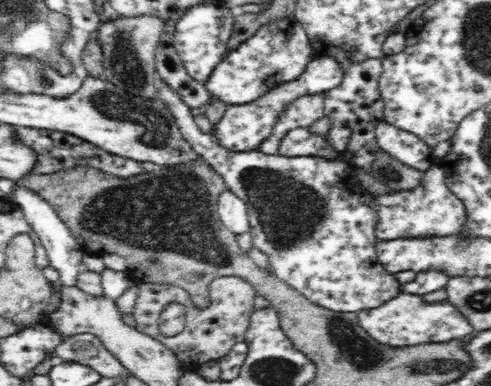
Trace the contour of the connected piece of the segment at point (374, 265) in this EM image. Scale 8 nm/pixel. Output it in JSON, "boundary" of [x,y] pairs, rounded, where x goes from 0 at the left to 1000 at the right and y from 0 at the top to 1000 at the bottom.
{"boundary":[[[326,207],[322,262],[344,280],[391,389],[452,456],[460,490],[497,521],[515,640],[546,663],[554,707],[574,731],[633,785],[713,813],[778,795],[817,759],[819,736],[804,710],[782,699],[766,663],[758,508],[721,456],[715,420],[644,404],[542,402],[530,386],[462,389],[399,326],[389,280],[356,231]]]}

